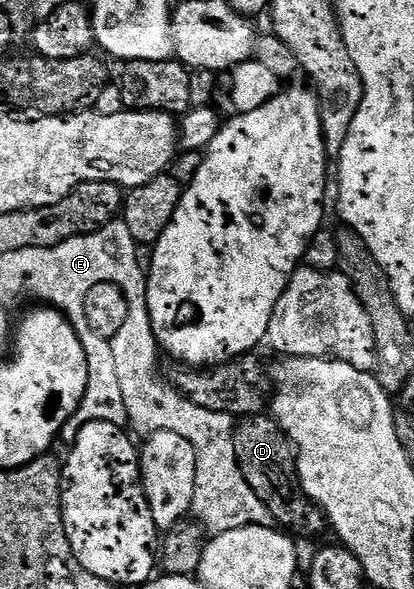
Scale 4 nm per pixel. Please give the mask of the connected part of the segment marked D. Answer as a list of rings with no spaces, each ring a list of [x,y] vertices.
[[[264,413],[241,418],[235,424],[232,440],[242,477],[246,477],[250,489],[254,489],[262,505],[270,509],[273,520],[285,532],[296,537],[312,537],[308,535],[316,535],[320,530],[325,530],[324,512],[303,494],[296,493],[296,496],[292,496],[296,479],[296,460],[288,436],[277,426],[275,419]]]

